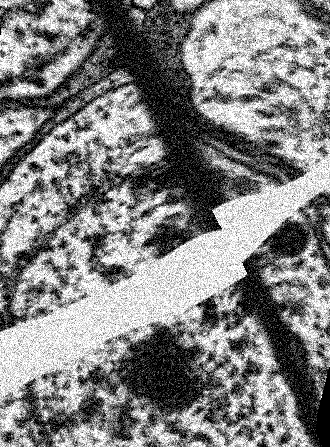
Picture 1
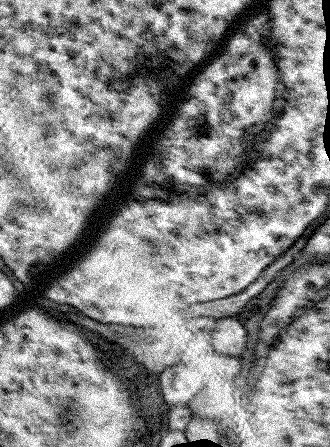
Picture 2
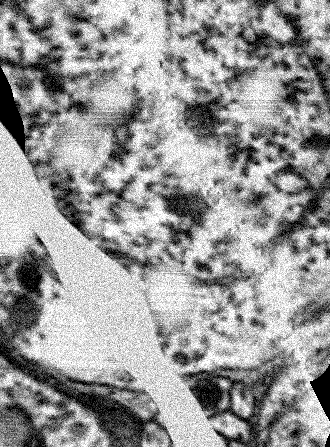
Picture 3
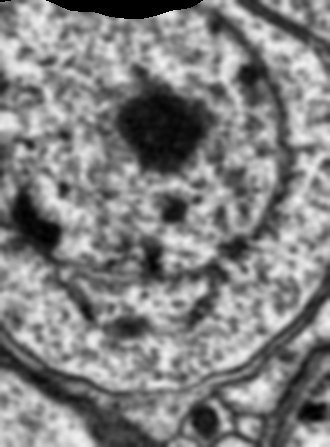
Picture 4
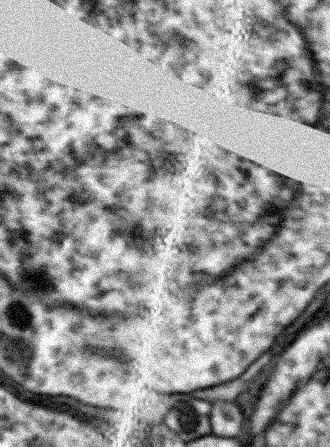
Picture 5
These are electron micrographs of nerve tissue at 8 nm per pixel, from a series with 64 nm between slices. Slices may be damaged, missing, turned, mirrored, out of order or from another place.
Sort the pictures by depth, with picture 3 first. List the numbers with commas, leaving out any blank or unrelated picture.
3, 5, 2, 1, 4

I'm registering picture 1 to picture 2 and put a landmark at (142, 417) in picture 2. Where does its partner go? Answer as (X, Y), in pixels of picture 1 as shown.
(168, 34)

